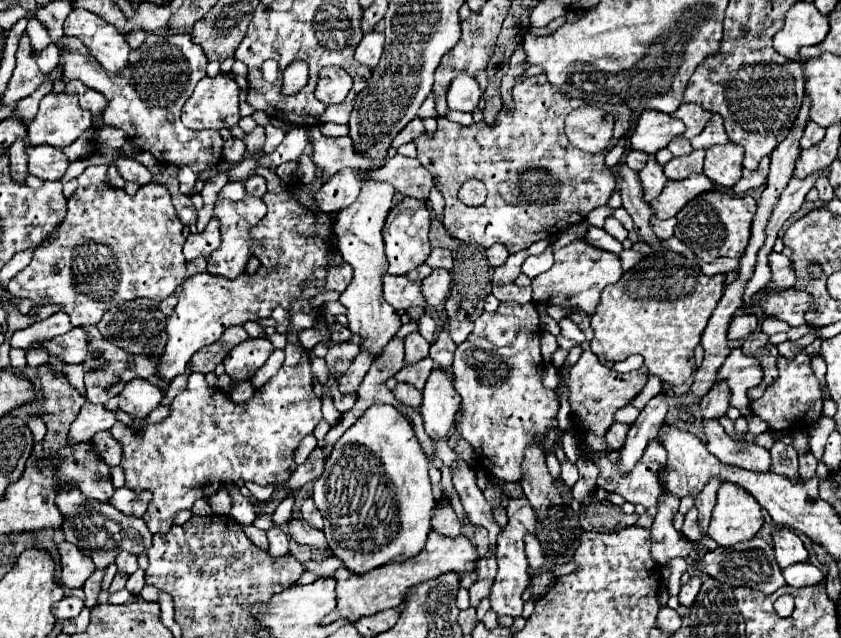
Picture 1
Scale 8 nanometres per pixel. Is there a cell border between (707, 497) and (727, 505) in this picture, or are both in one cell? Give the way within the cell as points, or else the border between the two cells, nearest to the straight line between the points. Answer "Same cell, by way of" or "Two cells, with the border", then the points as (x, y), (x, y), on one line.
Two cells, with the border (706, 531), (707, 526), (710, 524), (710, 519), (712, 518), (712, 511), (714, 510), (714, 507), (717, 503), (717, 492), (720, 488), (721, 482)

